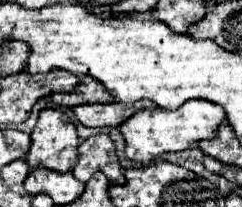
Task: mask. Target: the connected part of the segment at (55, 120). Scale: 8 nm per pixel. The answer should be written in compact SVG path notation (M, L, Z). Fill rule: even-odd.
M44 109L38 117L38 123L36 123L30 139L32 139L32 145L30 145L30 151L26 155L26 161L30 167L34 167L34 169L44 167L50 171L60 171L60 173L72 171L72 167L78 159L76 149L80 145L80 139L76 135L76 127L70 123L70 119L62 111Z

